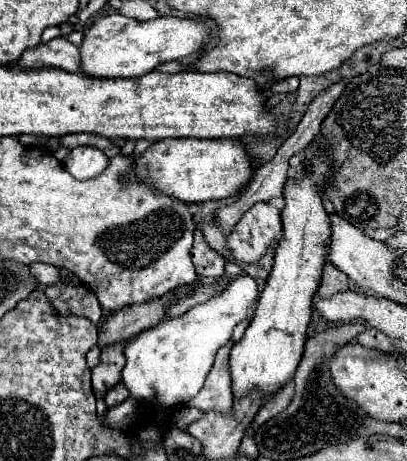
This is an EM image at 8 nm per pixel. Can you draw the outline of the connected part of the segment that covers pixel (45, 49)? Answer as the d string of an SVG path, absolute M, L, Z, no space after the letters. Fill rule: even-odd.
M55 37L45 45L39 45L37 49L25 51L21 61L21 69L61 69L69 73L79 73L79 49L69 43L65 37Z

